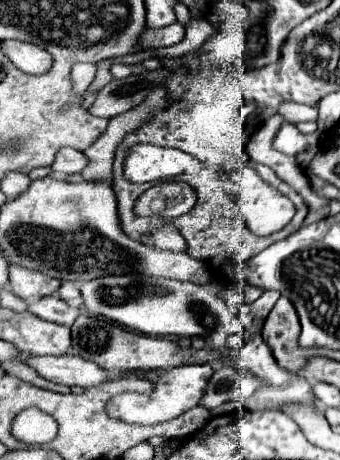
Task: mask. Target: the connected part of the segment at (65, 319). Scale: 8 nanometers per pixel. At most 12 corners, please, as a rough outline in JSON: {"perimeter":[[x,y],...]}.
{"perimeter":[[57,296],[29,302],[29,310],[49,322],[71,326],[79,308]]}

